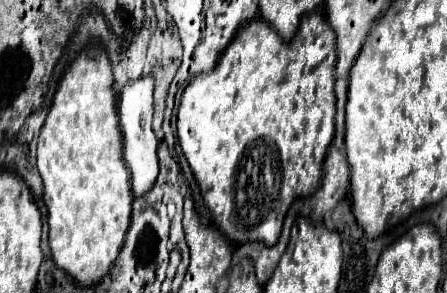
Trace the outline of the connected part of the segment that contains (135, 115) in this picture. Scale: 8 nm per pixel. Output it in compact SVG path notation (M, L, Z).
M140 78L134 84L128 84L126 90L120 92L118 100L118 114L120 114L120 130L122 130L122 140L124 140L124 162L130 170L130 184L134 196L144 196L156 176L158 176L158 156L156 156L156 136L152 132L152 90L154 82L150 78Z

